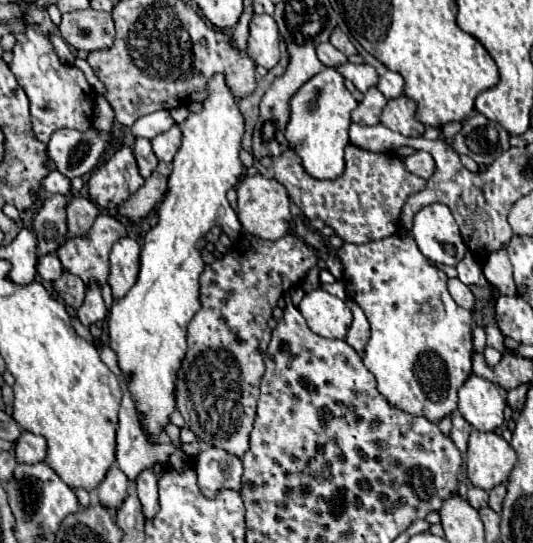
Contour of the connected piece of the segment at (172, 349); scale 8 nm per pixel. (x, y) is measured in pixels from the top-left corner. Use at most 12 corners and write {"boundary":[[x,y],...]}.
{"boundary":[[224,76],[180,130],[142,268],[112,304],[118,356],[154,446],[176,410],[200,258],[242,224],[244,118]]}

